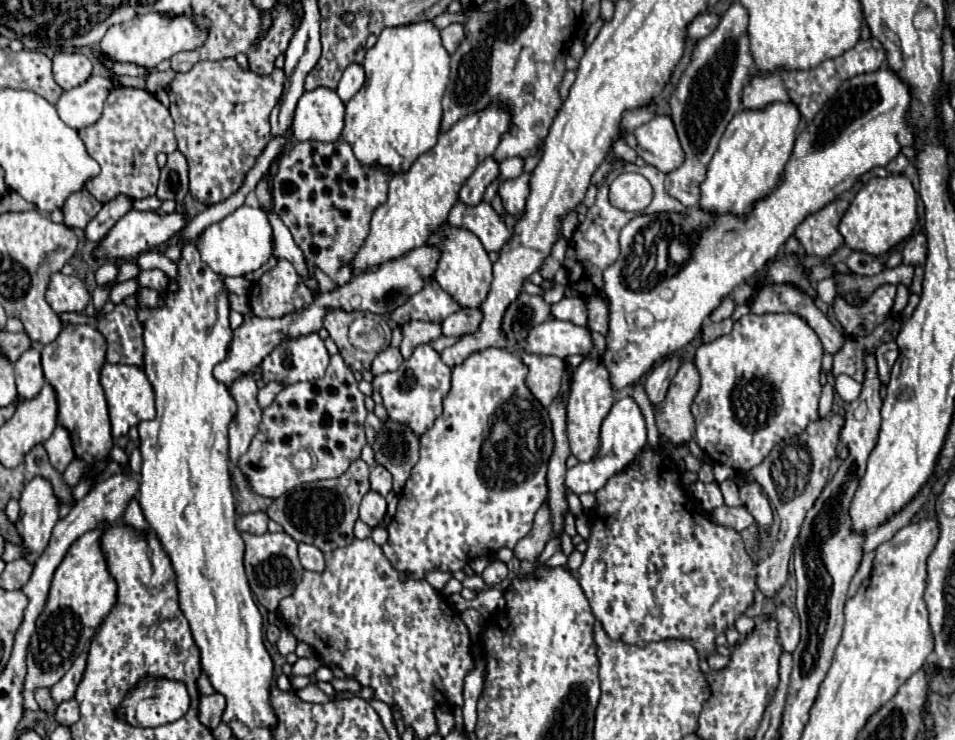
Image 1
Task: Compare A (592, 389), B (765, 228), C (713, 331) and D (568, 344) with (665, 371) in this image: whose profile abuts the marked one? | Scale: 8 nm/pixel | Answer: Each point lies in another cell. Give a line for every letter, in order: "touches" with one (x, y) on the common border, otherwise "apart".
A: apart
B: touches (662, 360)
C: apart
D: apart

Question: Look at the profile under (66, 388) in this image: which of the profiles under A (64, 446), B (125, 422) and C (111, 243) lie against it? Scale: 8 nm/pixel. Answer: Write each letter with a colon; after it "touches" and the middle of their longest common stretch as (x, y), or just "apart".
A: touches (70, 438)
B: touches (106, 402)
C: apart

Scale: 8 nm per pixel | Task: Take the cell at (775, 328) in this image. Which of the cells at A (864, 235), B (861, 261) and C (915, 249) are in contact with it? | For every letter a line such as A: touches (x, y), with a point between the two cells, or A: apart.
A: apart
B: apart
C: apart

